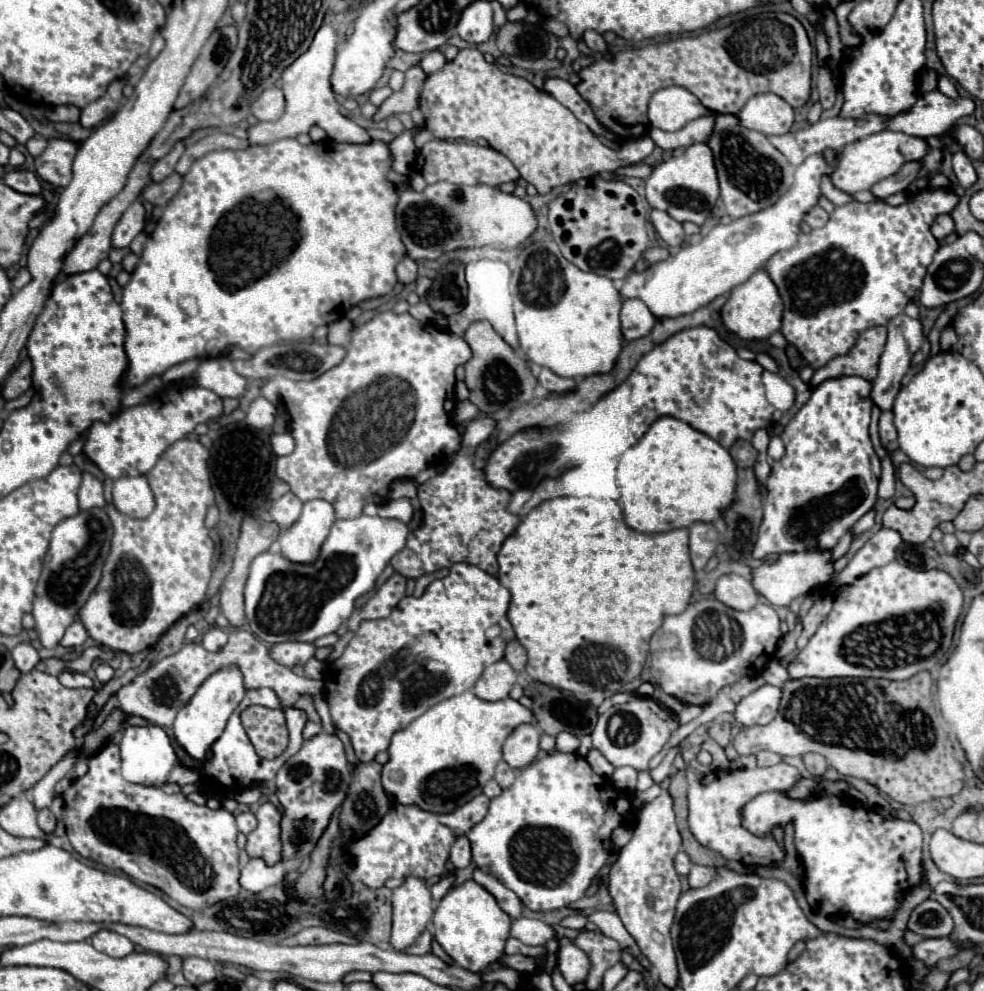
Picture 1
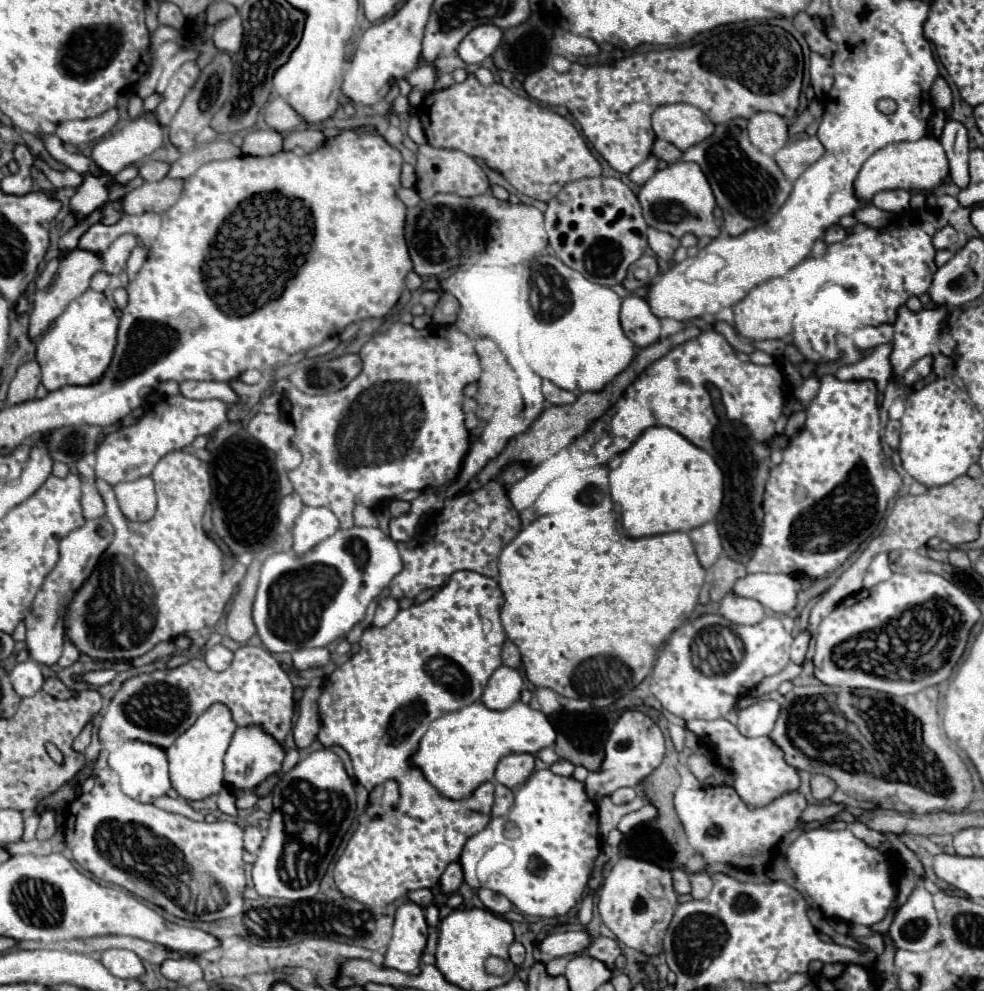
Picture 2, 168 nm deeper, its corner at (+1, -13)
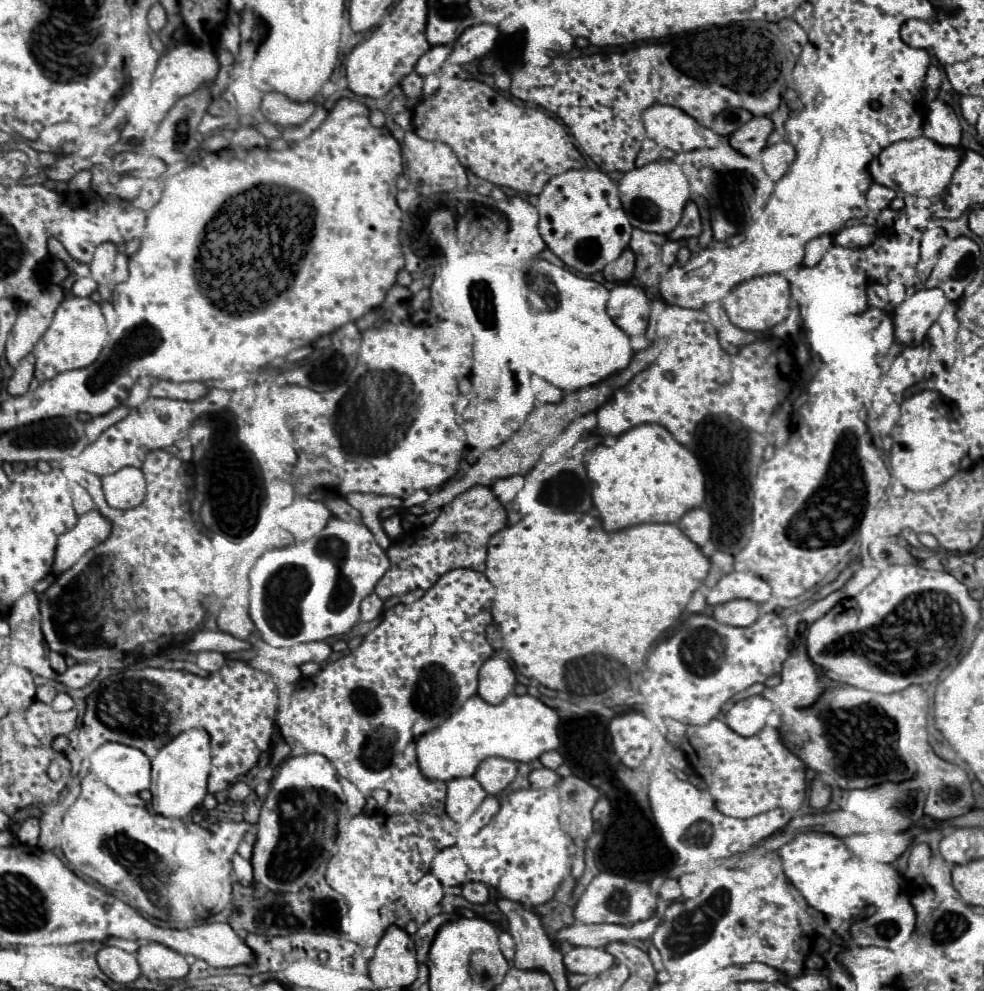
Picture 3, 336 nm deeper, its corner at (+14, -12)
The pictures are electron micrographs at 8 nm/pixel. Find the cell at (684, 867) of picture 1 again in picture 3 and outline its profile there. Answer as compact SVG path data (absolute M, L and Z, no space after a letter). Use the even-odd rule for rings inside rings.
M664 879L662 887L660 887L660 897L666 901L678 901L682 897L678 881L676 879Z

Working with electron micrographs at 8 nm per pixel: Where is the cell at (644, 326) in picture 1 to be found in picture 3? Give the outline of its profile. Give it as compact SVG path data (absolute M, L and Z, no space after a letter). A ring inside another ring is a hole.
M614 285L608 299L608 315L630 337L644 335L650 315L650 301L636 285Z

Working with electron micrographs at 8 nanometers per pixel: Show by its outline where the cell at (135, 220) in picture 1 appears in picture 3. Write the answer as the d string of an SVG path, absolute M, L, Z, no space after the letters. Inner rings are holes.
M102 243L100 247L96 247L94 259L90 263L90 277L98 285L106 285L112 279L114 259L116 259L116 247L112 243Z

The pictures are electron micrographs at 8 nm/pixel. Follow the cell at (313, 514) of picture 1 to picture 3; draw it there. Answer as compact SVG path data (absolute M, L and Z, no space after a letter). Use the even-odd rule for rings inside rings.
M296 495L294 503L284 507L278 515L282 529L290 531L296 541L310 539L318 535L330 519L330 511L322 501L312 501L304 495Z

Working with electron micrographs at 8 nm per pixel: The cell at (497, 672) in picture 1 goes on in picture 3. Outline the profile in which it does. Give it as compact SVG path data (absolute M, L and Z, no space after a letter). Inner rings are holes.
M494 655L486 659L486 663L480 667L480 683L478 683L478 695L488 703L502 703L516 685L516 673L508 659L502 655Z

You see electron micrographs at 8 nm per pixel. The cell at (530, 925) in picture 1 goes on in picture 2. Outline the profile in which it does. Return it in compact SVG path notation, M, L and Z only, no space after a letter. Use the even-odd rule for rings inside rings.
M555 932L549 934L543 940L533 942L543 954L549 954L551 958L581 952L589 946L589 936L587 932Z

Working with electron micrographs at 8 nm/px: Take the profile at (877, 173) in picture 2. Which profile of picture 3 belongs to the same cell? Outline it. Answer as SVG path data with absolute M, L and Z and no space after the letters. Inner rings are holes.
M918 137L910 141L898 141L886 147L870 163L870 175L876 183L890 187L894 191L906 191L918 197L936 197L948 187L952 173L960 165L962 157L964 157L962 147L944 147L928 137Z

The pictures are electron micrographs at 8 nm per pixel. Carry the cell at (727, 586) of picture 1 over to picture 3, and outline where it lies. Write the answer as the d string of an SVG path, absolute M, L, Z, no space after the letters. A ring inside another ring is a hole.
M734 599L712 609L712 617L724 625L750 627L758 619L758 605L748 599Z

